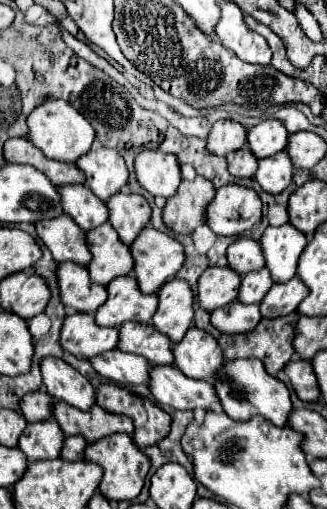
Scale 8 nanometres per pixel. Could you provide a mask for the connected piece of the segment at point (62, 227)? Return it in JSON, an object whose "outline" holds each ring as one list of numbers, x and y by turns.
{"outline":[[59,215,55,219,41,219,41,223,35,223,35,229,57,263,75,261,87,265,91,261,85,233,71,217]]}

